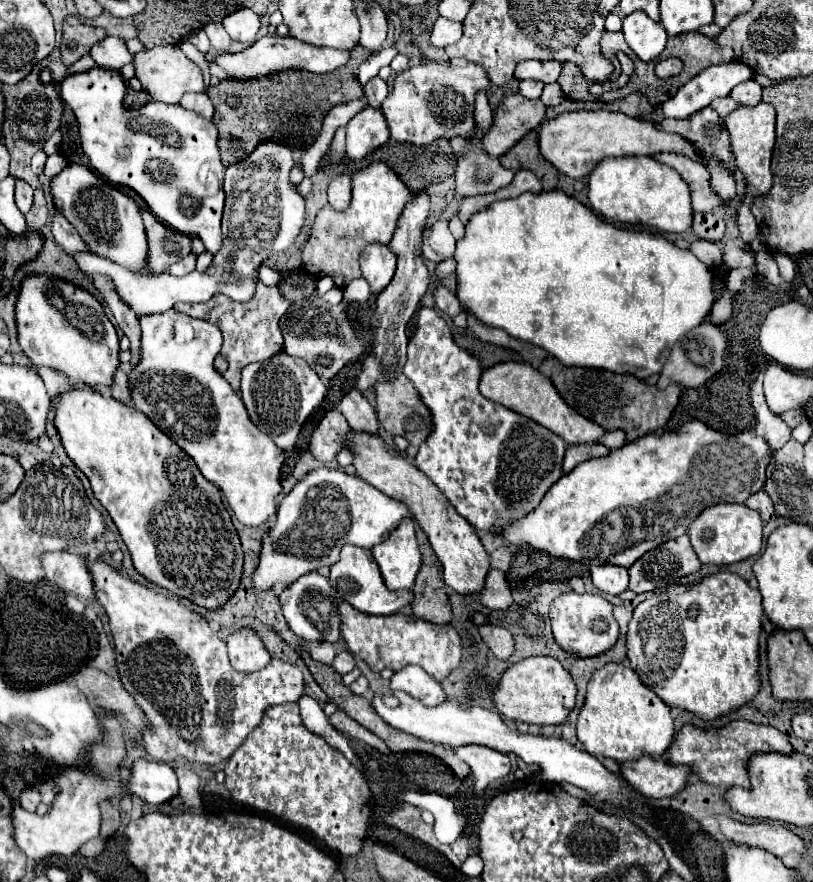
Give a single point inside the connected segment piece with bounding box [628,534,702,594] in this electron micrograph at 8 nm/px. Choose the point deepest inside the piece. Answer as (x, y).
(667, 563)

